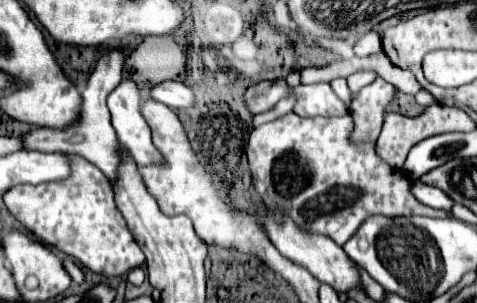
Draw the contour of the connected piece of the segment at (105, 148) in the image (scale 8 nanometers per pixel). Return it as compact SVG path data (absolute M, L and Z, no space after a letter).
M109 51L101 61L97 63L95 71L89 77L87 89L81 93L83 103L79 111L79 119L65 129L35 129L23 137L25 149L35 149L35 151L47 151L47 153L65 153L65 155L79 155L93 163L101 173L115 183L119 177L119 165L121 165L121 153L119 153L119 141L117 135L111 127L111 117L109 109L105 105L107 95L121 83L121 67L123 67L123 51Z

